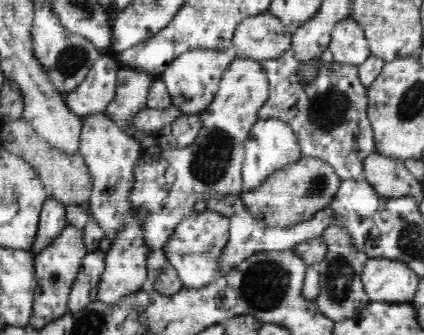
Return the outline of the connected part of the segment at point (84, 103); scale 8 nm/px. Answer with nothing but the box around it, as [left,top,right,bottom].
[64,54,122,117]

